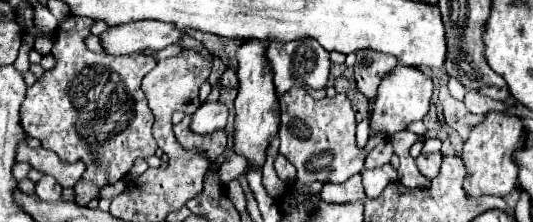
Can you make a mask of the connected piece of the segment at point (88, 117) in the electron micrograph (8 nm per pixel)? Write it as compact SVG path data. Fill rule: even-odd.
M70 16L70 18L66 18L66 20L58 26L56 40L54 40L54 48L52 48L52 56L56 58L56 66L54 66L52 70L44 72L42 80L36 82L32 88L28 88L26 98L24 98L22 106L20 106L20 126L24 128L24 132L26 132L28 136L38 138L38 140L42 142L42 148L56 152L56 154L60 156L60 160L64 160L64 162L78 162L78 160L82 160L82 162L86 164L86 172L82 174L82 180L74 186L74 200L76 200L78 206L86 206L86 204L92 200L92 184L94 184L96 188L102 188L102 186L106 186L106 184L114 184L114 182L122 180L122 178L130 172L130 168L132 168L132 164L134 164L136 158L152 156L152 154L156 152L156 148L158 148L158 146L156 146L156 140L154 140L154 136L152 136L154 116L152 116L152 112L150 112L150 108L148 108L148 102L146 102L146 96L144 96L144 92L142 92L142 88L140 88L142 78L152 70L152 66L156 66L156 60L154 60L154 58L148 58L148 56L144 56L144 54L100 56L100 54L90 52L90 50L84 46L84 38L90 34L90 30L88 30L90 24L92 24L92 20L88 20L88 18L84 18L84 16Z

